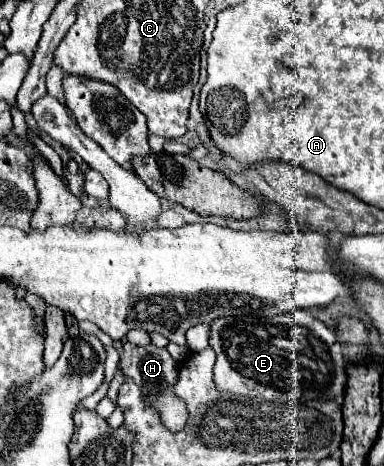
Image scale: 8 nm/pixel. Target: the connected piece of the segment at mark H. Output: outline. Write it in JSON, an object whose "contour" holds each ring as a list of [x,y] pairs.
{"contour":[[[130,342],[124,344],[122,354],[120,354],[120,372],[124,372],[132,382],[136,382],[146,398],[150,400],[150,404],[154,404],[162,416],[162,422],[166,424],[174,424],[174,426],[184,426],[186,418],[188,418],[188,410],[186,404],[174,396],[174,382],[178,380],[178,372],[176,372],[176,362],[174,358],[168,354],[166,348],[158,348],[154,344],[148,346],[134,346]]]}

